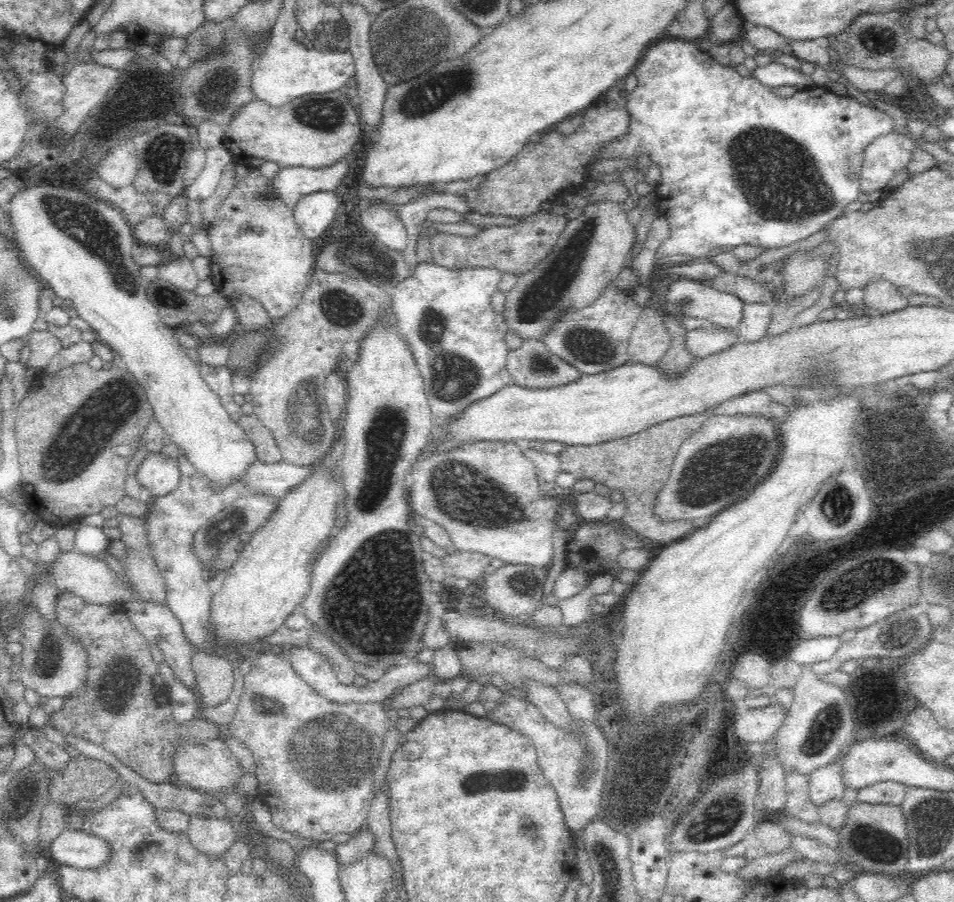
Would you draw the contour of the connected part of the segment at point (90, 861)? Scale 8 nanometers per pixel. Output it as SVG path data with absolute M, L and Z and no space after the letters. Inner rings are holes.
M66 830L62 832L56 840L52 840L52 844L48 848L42 848L42 852L48 850L52 854L52 860L60 862L60 866L74 866L78 870L92 870L92 868L98 868L102 866L108 858L110 858L110 848L104 840L98 840L82 830Z

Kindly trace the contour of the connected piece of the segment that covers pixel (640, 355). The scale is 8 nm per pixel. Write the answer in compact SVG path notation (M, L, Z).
M646 308L630 338L630 364L658 366L670 348L668 342L670 336L664 328L664 318L658 310Z

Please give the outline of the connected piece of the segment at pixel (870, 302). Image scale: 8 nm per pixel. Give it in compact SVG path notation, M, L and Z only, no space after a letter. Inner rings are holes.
M880 280L864 290L864 306L868 306L874 316L886 316L910 308L910 298L908 292L896 290L890 282Z

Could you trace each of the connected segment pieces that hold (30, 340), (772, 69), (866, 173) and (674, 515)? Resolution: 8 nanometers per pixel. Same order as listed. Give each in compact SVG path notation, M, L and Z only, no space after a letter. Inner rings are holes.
M50 330L30 332L26 338L26 346L30 346L30 350L32 350L32 356L30 356L26 366L38 368L38 370L44 370L52 362L52 358L56 358L58 352L64 350L60 340L56 336L52 336Z
M768 64L768 66L758 66L752 72L752 78L764 86L768 86L770 90L776 86L796 86L798 92L804 90L812 90L816 84L812 82L812 76L806 76L802 70L798 68L788 68L782 64Z
M896 132L874 138L864 148L864 160L860 168L860 192L868 196L876 190L884 192L896 172L904 170L910 162L914 144Z
M712 414L696 436L684 440L666 486L660 490L654 512L662 520L694 520L714 516L738 500L746 500L748 494L772 472L772 464L778 458L778 428L780 422L762 414Z

